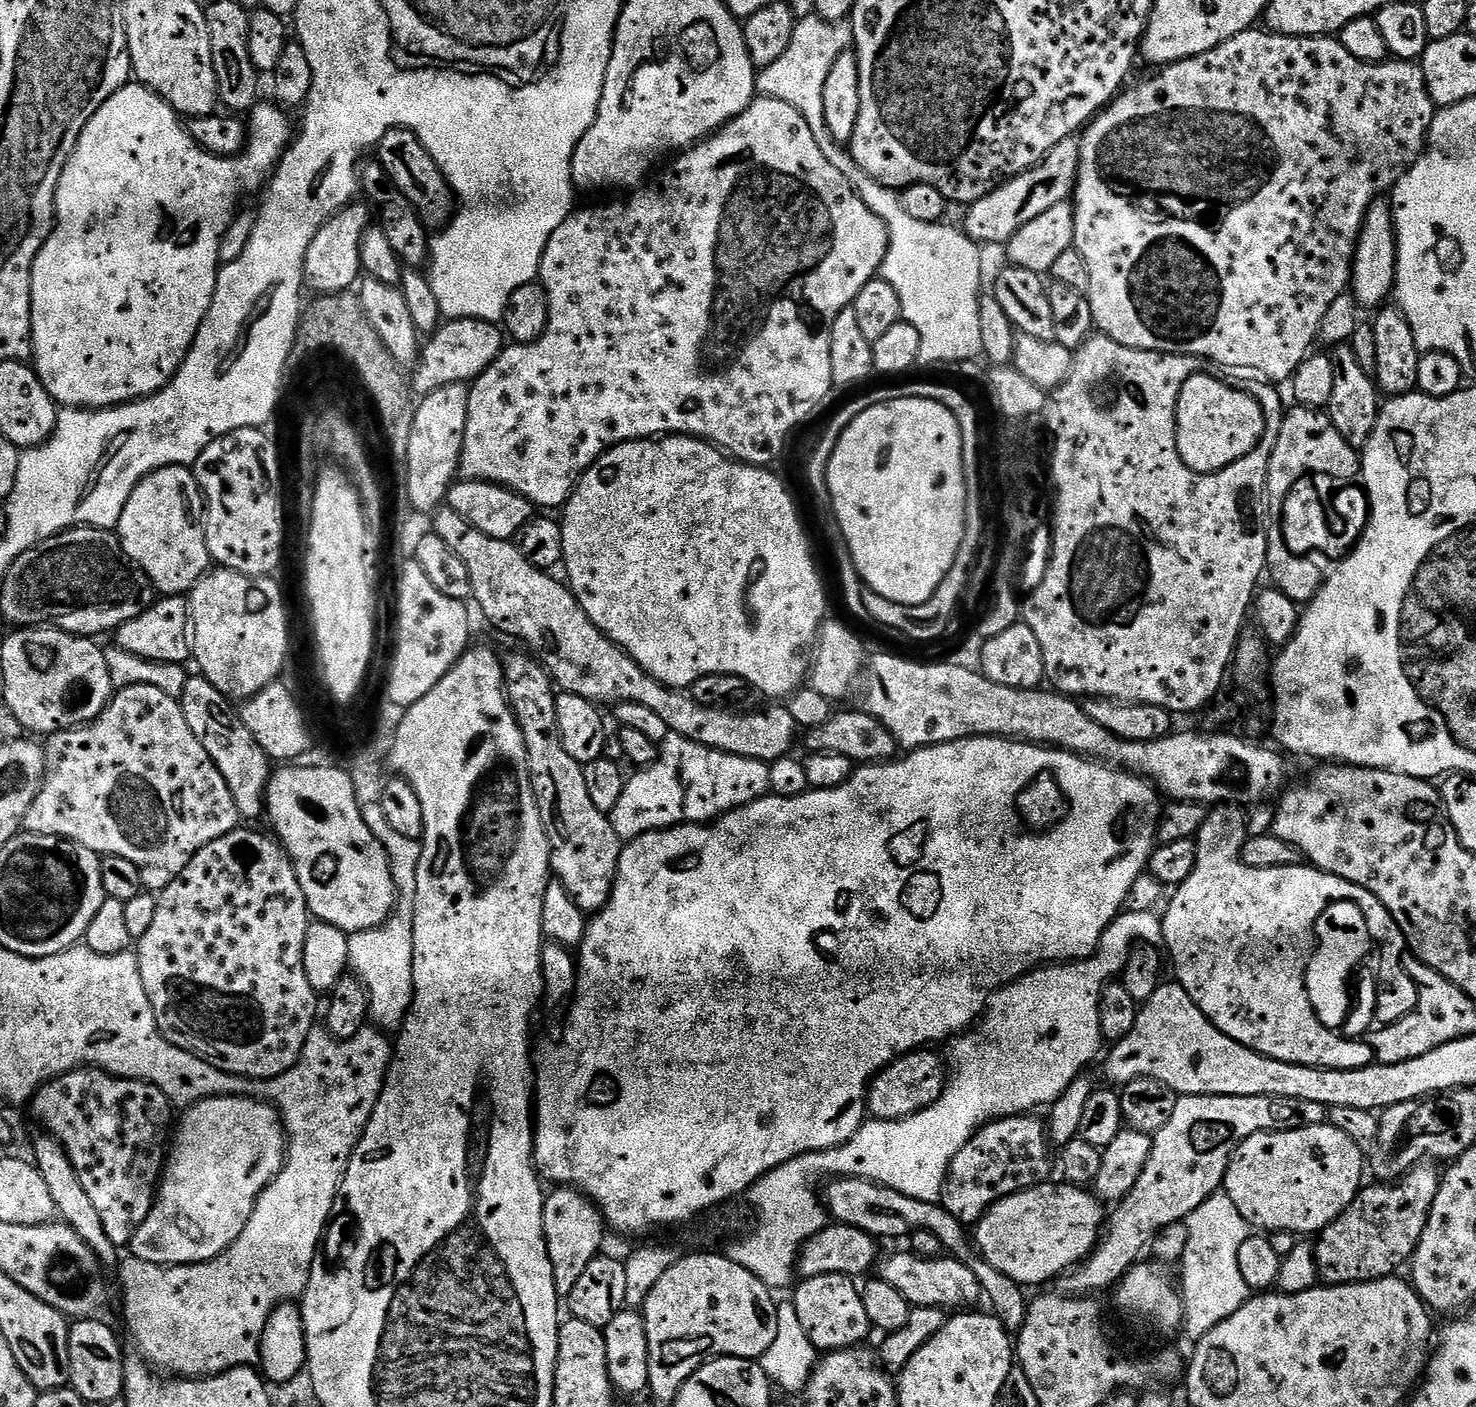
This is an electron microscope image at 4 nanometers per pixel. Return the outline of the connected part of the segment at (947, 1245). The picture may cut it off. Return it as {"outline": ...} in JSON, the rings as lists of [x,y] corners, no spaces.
{"outline":[[[842,1176],[827,1181],[828,1189],[823,1189],[822,1203],[831,1219],[837,1224],[858,1226],[858,1230],[866,1230],[871,1236],[911,1237],[917,1230],[927,1230],[936,1235],[942,1242],[945,1253],[954,1260],[961,1260],[970,1270],[974,1270],[974,1278],[980,1284],[980,1291],[992,1303],[991,1311],[1009,1333],[1019,1333],[1022,1322],[1028,1313],[1029,1297],[1024,1297],[1025,1289],[1015,1284],[1002,1270],[990,1266],[986,1258],[976,1251],[970,1239],[969,1229],[950,1210],[934,1202],[922,1202],[918,1198],[910,1198],[906,1194],[898,1194],[898,1190],[875,1184],[872,1180],[860,1180],[856,1176]]]}

